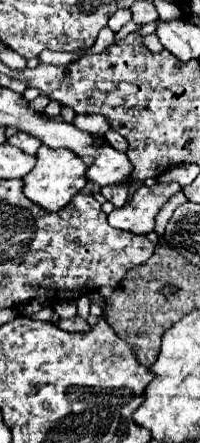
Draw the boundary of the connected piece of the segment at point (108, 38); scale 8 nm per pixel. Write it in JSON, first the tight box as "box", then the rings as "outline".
{"box":[82,29,116,53],"outline":[[[102,29],[100,35],[98,35],[98,39],[96,39],[96,43],[94,43],[94,47],[92,47],[92,49],[82,49],[82,51],[84,51],[84,53],[102,53],[108,45],[114,43],[114,37],[116,37],[114,31]]]}

